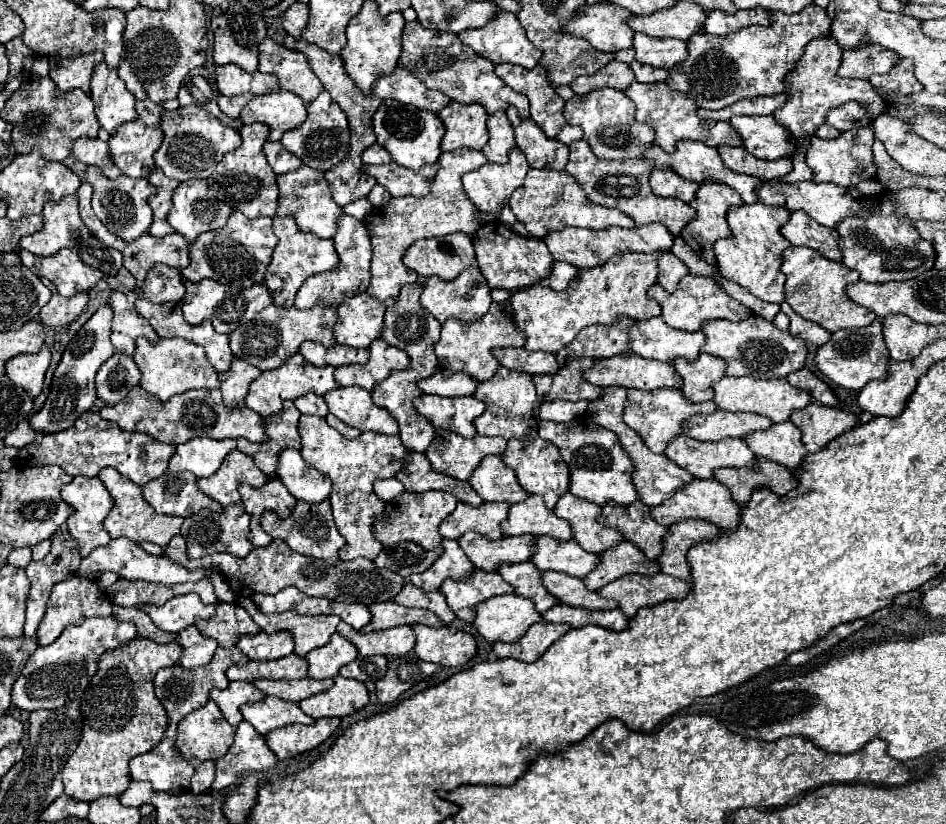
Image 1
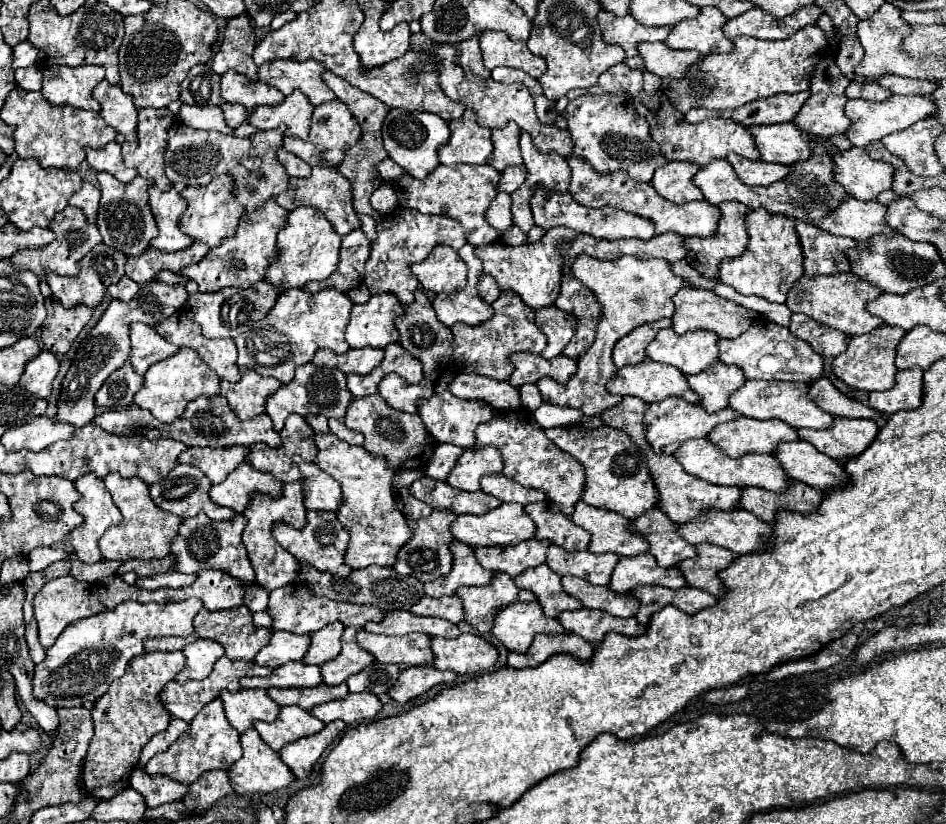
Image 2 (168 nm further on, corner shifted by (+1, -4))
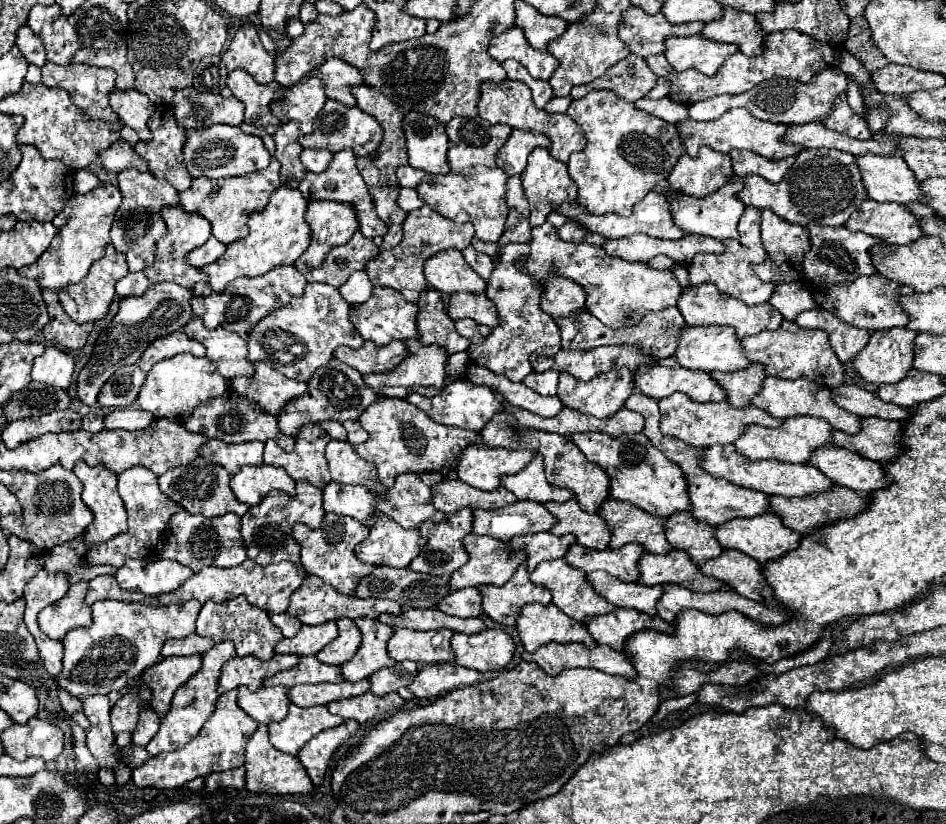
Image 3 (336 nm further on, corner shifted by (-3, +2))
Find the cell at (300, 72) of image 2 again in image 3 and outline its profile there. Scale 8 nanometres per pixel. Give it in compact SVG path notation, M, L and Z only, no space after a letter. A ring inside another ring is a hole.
M328 59L318 69L314 69L310 77L318 77L324 83L324 91L328 99L340 101L344 105L356 105L356 99L352 97L350 87L362 83L362 75L346 61Z

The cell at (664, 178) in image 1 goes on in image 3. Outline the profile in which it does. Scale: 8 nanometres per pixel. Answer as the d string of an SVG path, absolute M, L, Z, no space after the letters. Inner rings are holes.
M702 147L698 157L688 157L684 153L670 171L666 181L670 189L682 195L706 197L718 191L730 175L732 175L730 155Z

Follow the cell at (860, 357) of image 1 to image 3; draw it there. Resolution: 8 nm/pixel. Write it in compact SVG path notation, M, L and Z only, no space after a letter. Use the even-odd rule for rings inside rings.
M908 327L874 331L868 345L852 359L852 365L860 373L860 377L868 383L874 383L874 385L898 383L912 369L912 355L914 355L912 341L914 341L914 337L916 337L916 333L910 331Z

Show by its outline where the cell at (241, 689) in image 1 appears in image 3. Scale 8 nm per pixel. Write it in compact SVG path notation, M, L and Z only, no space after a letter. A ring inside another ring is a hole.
M238 687L238 707L258 723L268 725L270 721L284 719L288 705L290 699L286 697L286 687L260 687L258 691Z

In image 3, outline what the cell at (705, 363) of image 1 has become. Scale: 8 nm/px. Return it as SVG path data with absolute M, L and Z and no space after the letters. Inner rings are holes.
M752 363L746 369L732 371L732 373L710 373L714 381L726 391L726 401L734 407L746 407L750 399L758 393L764 375L762 365Z

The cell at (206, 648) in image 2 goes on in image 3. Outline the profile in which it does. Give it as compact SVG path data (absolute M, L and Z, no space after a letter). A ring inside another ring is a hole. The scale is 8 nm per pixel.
M222 641L216 643L212 649L208 649L206 653L202 653L202 669L190 677L184 685L180 685L174 693L172 705L168 715L160 721L160 729L158 733L152 737L152 741L146 745L146 751L150 757L164 753L164 751L176 751L180 747L184 747L186 743L190 743L202 729L202 725L206 723L206 719L212 715L214 711L214 703L218 699L218 691L216 691L216 683L220 677L220 669L222 665L232 659L236 655L234 651L234 643L232 641Z

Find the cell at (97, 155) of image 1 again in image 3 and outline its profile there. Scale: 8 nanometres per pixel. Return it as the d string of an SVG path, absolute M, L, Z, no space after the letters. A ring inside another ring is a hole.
M124 139L114 141L108 149L100 151L98 157L100 157L102 165L104 165L108 171L112 171L112 173L118 173L120 169L130 169L130 167L134 167L134 169L138 169L138 171L142 171L142 173L148 171L146 161L144 161L142 157L138 157L138 155L134 153L134 149L132 149Z

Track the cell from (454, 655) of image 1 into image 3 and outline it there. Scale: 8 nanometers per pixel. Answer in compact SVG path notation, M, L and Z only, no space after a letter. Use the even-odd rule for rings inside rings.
M484 629L474 635L454 633L452 637L454 663L480 673L502 671L510 663L514 647L512 637L502 629Z

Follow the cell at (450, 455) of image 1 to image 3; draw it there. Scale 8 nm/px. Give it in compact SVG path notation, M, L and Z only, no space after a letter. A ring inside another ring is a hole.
M470 445L462 451L462 459L456 467L460 481L480 491L492 491L500 485L502 475L514 475L534 459L530 451L506 451L486 449Z

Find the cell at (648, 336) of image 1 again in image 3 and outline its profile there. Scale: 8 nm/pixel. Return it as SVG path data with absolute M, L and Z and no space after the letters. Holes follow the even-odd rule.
M706 325L706 327L684 327L678 335L678 347L674 353L680 367L698 369L698 371L738 371L750 365L744 357L740 339L736 337L734 329L722 325Z

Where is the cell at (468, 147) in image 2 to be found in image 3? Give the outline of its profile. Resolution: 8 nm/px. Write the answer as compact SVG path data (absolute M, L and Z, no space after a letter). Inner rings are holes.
M454 117L446 125L450 139L448 163L452 171L464 171L472 165L496 165L496 153L508 139L510 125L490 125L482 117Z

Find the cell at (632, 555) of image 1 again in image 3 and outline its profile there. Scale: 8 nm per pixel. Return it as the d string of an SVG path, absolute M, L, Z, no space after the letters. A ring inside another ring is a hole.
M670 551L666 555L650 555L650 553L644 553L638 561L638 571L640 571L640 577L638 577L638 583L640 585L662 585L662 583L678 583L690 591L716 591L716 589L722 589L724 583L720 583L718 579L714 577L706 577L700 573L700 569L690 561L690 557L682 551Z

